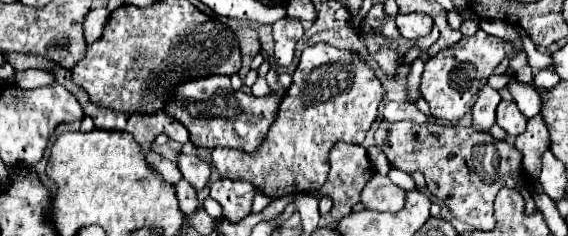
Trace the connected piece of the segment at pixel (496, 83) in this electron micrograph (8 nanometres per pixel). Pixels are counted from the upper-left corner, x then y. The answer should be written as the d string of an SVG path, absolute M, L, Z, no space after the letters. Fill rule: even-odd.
M514 71L511 75L506 75L505 73L493 74L488 78L487 85L503 93L503 98L514 101L514 99L512 99L512 96L506 90L506 85L511 78L516 78L516 73L514 73Z

